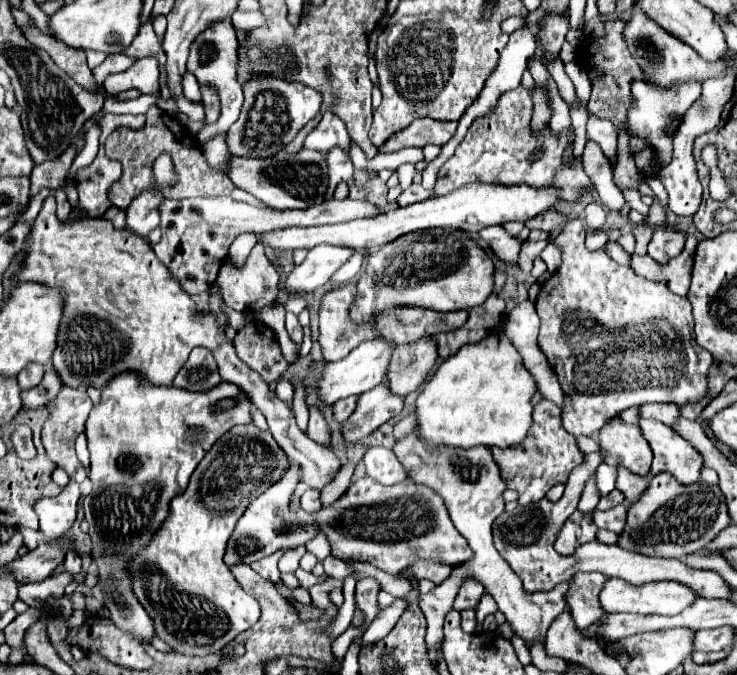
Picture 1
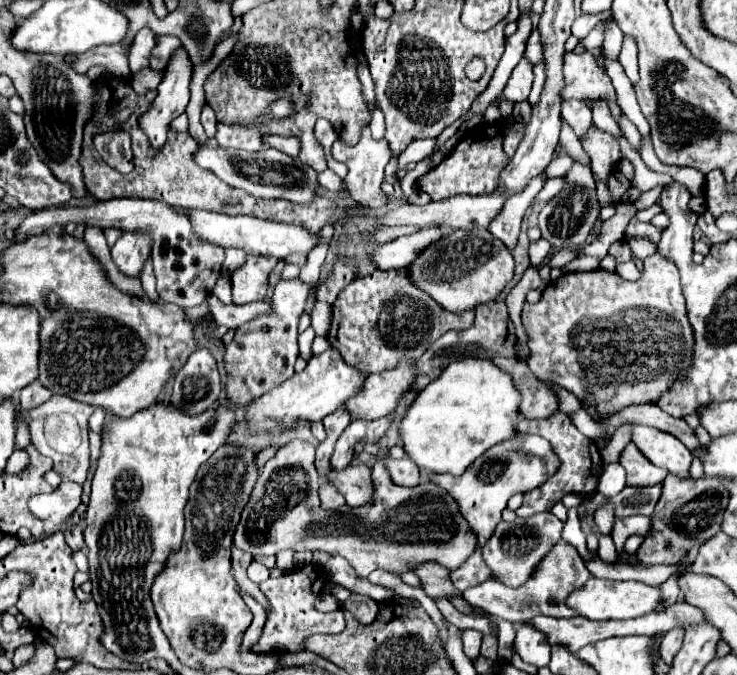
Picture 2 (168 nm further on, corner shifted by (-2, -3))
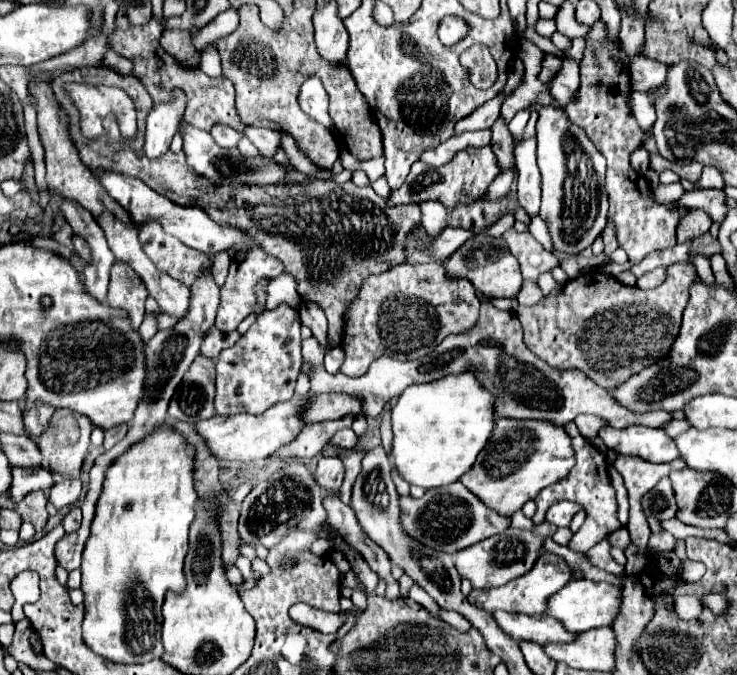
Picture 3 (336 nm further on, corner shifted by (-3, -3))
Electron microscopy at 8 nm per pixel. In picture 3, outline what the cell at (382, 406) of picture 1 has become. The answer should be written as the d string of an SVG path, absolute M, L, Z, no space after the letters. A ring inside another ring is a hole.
M322 456L318 460L318 468L314 472L316 482L330 492L338 492L344 478L344 464L340 456Z

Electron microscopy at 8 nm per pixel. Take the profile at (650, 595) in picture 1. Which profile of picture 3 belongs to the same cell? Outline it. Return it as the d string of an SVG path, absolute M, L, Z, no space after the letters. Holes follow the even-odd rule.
M578 578L568 582L558 594L554 594L548 602L548 614L558 618L566 630L570 632L586 632L590 628L610 626L622 608L622 590L610 582L592 582L586 578Z

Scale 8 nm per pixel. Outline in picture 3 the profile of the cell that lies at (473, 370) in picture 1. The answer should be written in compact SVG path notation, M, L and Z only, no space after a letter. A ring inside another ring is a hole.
M474 372L450 374L428 384L416 384L402 392L392 408L392 458L398 474L422 488L438 488L456 482L470 470L476 456L492 438L494 394Z

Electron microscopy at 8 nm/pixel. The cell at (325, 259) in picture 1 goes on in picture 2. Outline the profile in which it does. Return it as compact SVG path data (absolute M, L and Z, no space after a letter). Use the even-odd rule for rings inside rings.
M299 278L279 280L271 296L271 312L257 316L235 330L235 336L231 344L225 346L223 354L223 364L227 370L225 398L231 406L243 408L251 402L251 398L259 398L261 394L269 392L273 386L279 386L295 374L293 364L299 356L297 326L307 302L307 294L309 286L303 284Z

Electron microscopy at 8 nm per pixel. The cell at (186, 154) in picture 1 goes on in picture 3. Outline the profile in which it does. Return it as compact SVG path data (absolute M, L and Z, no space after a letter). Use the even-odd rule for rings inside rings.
M98 66L98 68L82 68L64 72L58 78L54 78L54 92L58 102L64 110L68 110L70 116L70 136L80 152L82 162L92 170L114 170L126 176L142 178L149 187L159 193L168 196L172 202L178 202L182 206L202 206L216 222L234 222L236 226L242 226L242 230L250 230L258 242L262 242L262 248L268 254L278 256L286 272L296 276L298 282L298 294L304 300L318 302L328 318L328 336L334 344L340 344L342 330L344 330L344 308L358 292L358 286L362 284L362 278L370 276L370 272L384 272L394 264L400 264L404 260L402 244L404 236L414 228L414 224L420 222L420 208L418 204L400 204L390 206L386 198L380 198L372 186L356 186L354 182L348 182L348 188L336 182L320 182L312 180L310 184L286 184L284 194L270 194L268 190L258 190L258 186L244 186L244 184L212 184L206 182L202 186L204 178L198 175L187 164L185 153L181 150L174 153L170 150L161 158L161 173L159 164L144 156L144 116L146 110L152 106L152 98L148 90L142 86L142 80L136 76L124 76L112 68ZM78 82L78 84L108 84L122 88L136 106L138 114L138 134L128 144L122 144L120 150L110 150L102 140L88 140L80 132L80 112L78 108L70 112L70 106L66 106L66 84Z

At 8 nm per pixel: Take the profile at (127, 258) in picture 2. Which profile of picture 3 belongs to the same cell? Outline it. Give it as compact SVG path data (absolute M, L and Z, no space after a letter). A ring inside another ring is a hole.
M114 262L110 274L110 288L108 288L108 304L114 308L124 308L130 312L132 326L138 330L144 318L144 300L148 290L138 278L138 274L126 262Z

